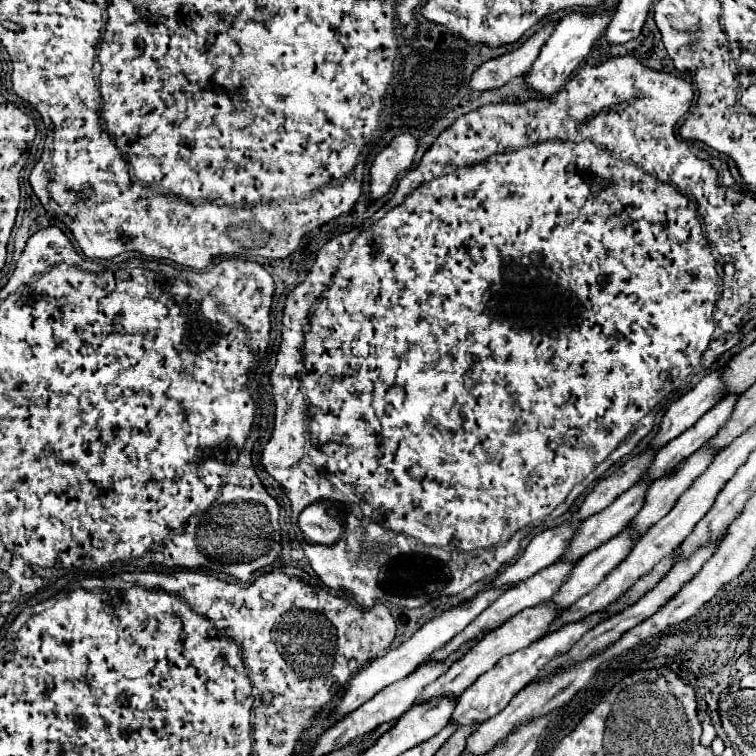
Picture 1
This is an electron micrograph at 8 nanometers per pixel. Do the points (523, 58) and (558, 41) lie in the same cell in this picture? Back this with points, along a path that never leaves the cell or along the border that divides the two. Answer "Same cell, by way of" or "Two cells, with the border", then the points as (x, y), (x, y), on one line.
Two cells, with the border (524, 76), (529, 72), (529, 68), (535, 62), (535, 58), (540, 54), (541, 46), (543, 46), (545, 40), (553, 33), (556, 22)

